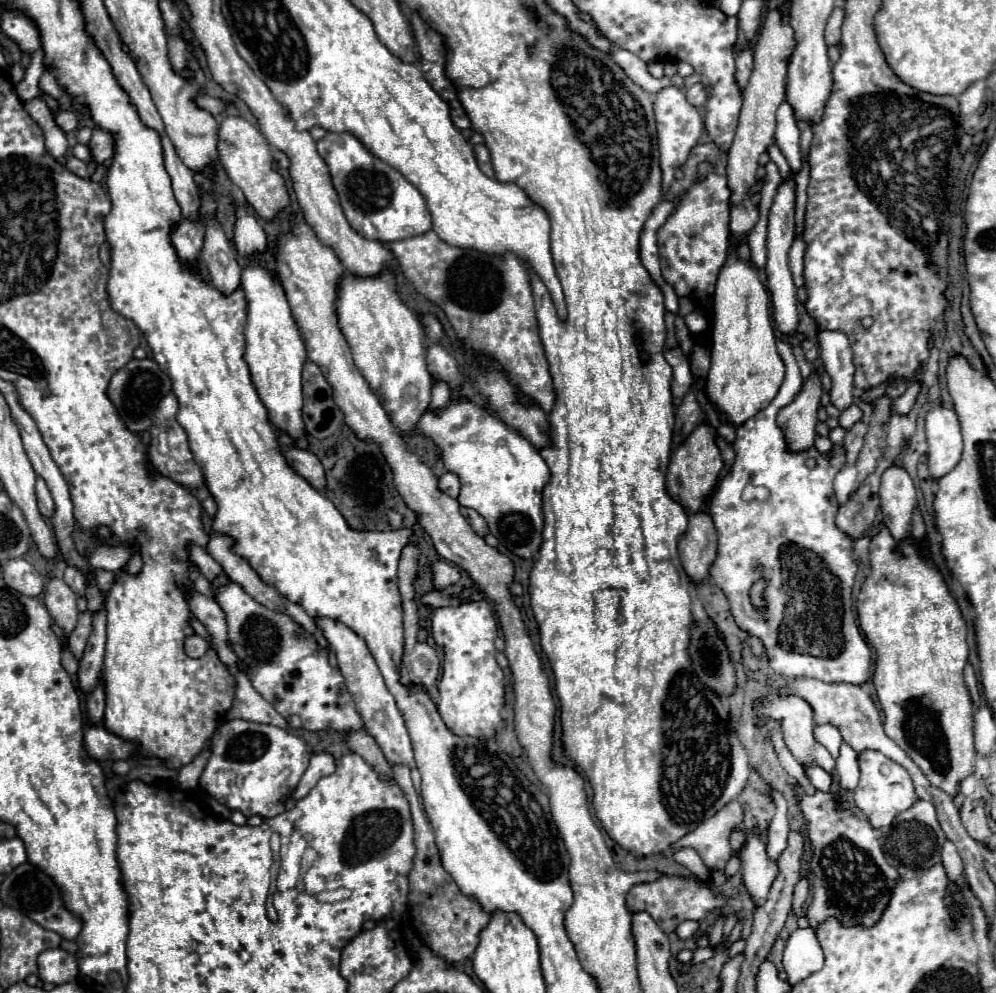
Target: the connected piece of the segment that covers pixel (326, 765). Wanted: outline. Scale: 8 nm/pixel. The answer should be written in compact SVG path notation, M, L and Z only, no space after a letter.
M314 752L310 758L310 766L308 770L302 774L298 788L294 790L294 798L300 800L308 794L308 790L312 790L312 786L316 786L316 782L322 776L332 774L332 770L336 770L336 760L328 754L328 752Z

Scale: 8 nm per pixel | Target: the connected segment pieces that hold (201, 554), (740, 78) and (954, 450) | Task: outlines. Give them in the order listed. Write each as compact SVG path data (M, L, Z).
M190 546L190 560L196 562L196 566L200 568L200 572L208 582L214 582L214 578L222 574L222 566L208 552L204 552L204 548Z
M744 46L744 50L740 50L740 54L736 56L736 82L740 88L746 86L748 76L752 72L752 46Z
M936 406L926 414L928 470L932 478L948 474L960 460L962 436L956 412L946 406Z

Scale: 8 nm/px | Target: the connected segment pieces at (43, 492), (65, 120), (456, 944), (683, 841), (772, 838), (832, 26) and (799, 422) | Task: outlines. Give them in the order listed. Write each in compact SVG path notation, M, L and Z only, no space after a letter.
M36 478L36 500L38 500L38 506L40 506L40 512L42 516L50 518L52 512L54 512L54 500L48 492L48 486L42 478Z
M64 110L64 112L56 114L56 124L58 124L60 130L70 132L70 130L74 130L76 124L78 124L78 114L72 112L72 110Z
M398 764L398 766L394 766L394 778L396 778L398 786L404 790L404 794L408 796L408 802L412 808L412 818L414 818L414 846L416 846L416 854L420 854L420 856L414 856L414 866L408 874L408 880L410 880L408 906L412 912L412 924L414 924L418 936L448 964L466 960L468 956L474 954L474 950L478 946L478 932L488 924L490 914L484 912L484 908L476 902L476 898L468 898L468 896L460 894L460 888L456 886L454 878L444 870L444 866L440 862L440 852L438 852L438 846L434 840L434 830L428 824L422 804L418 800L418 794L412 786L410 770L406 766Z
M734 800L726 804L718 814L704 820L696 830L688 832L676 844L670 846L670 854L682 848L692 848L700 854L702 862L710 872L724 870L728 858L732 856L728 836L734 828Z
M774 792L772 798L776 804L776 814L768 826L766 850L768 850L768 858L772 858L772 862L776 862L780 858L780 854L786 850L786 838L788 838L790 826L788 826L788 818L786 818L788 810L786 810L784 796L780 792Z
M838 6L826 24L826 44L836 46L840 42L840 28L844 22L844 10Z
M812 372L804 380L800 394L780 410L778 426L786 434L790 450L806 450L814 444L820 396L822 396L820 376L818 372Z

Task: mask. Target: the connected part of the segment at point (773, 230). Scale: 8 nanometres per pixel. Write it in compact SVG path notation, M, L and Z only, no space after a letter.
M790 172L790 178L784 180L778 186L778 192L774 196L772 208L770 208L770 222L768 222L768 240L766 240L766 250L768 250L768 260L766 260L766 274L768 274L768 290L772 296L774 304L774 318L776 326L784 334L792 334L798 324L798 314L796 314L796 286L792 282L792 274L788 270L788 250L794 242L796 236L796 224L794 224L794 198L796 198L796 184L794 184L794 172Z

